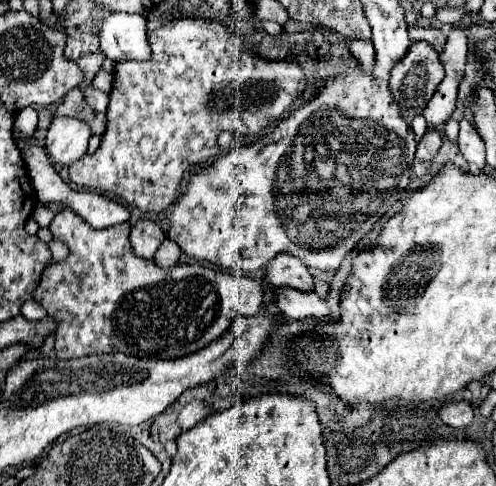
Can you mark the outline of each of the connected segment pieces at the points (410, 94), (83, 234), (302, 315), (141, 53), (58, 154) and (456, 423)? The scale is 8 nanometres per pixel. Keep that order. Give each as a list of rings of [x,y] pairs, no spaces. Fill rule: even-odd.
[[[414,41],[406,55],[398,61],[398,65],[392,69],[390,73],[390,89],[398,101],[398,105],[402,105],[402,115],[408,117],[408,121],[412,121],[416,115],[422,113],[422,109],[426,107],[426,103],[430,101],[430,97],[434,95],[438,83],[444,79],[444,67],[440,61],[440,53],[428,45],[426,41]]]
[[[70,209],[56,213],[48,227],[56,241],[62,241],[70,253],[62,261],[50,261],[42,273],[42,281],[34,291],[34,301],[42,305],[56,321],[56,357],[74,359],[122,351],[150,359],[178,359],[204,349],[220,339],[238,315],[258,315],[262,307],[262,287],[254,277],[236,277],[214,271],[206,265],[178,263],[174,267],[158,267],[154,259],[134,255],[130,247],[130,223],[108,229],[92,229]]]
[[[292,287],[276,289],[276,307],[280,309],[282,315],[290,319],[324,319],[330,313],[322,297],[318,297],[312,291],[306,293]],[[280,295],[288,295],[288,299],[280,299]]]
[[[110,13],[102,21],[100,47],[112,61],[150,61],[152,49],[142,15]]]
[[[54,117],[46,133],[44,149],[54,163],[70,165],[86,153],[90,135],[90,127],[84,121]]]
[[[456,401],[456,403],[446,403],[440,409],[440,419],[450,427],[468,427],[474,419],[474,413],[468,401]]]

